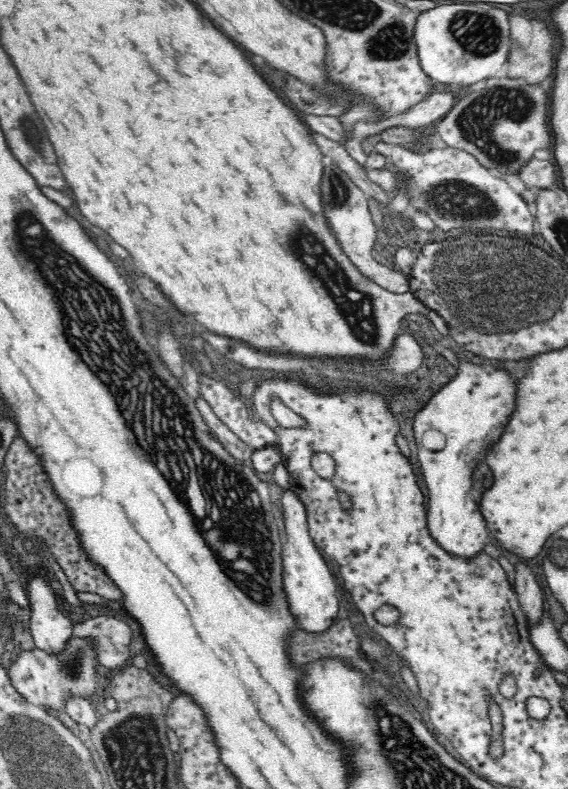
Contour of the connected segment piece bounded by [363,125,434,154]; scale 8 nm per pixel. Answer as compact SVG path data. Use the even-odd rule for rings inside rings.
M401 125L393 126L386 130L381 131L377 135L364 138L364 145L369 149L371 144L376 142L383 142L384 144L393 144L399 146L404 150L409 150L418 154L424 154L434 149L430 140L422 140L413 126Z

